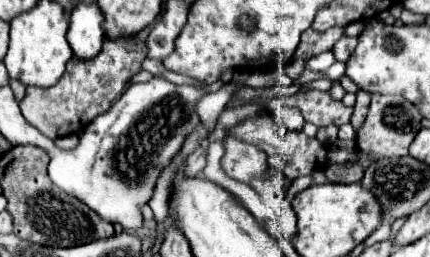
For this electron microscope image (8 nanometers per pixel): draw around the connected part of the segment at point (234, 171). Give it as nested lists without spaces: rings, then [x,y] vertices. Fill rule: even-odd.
[[[228,135],[224,139],[224,157],[220,159],[220,165],[230,179],[250,183],[250,187],[258,191],[264,203],[274,201],[276,191],[270,185],[270,177],[266,173],[268,157],[260,147],[248,145],[236,135]]]

